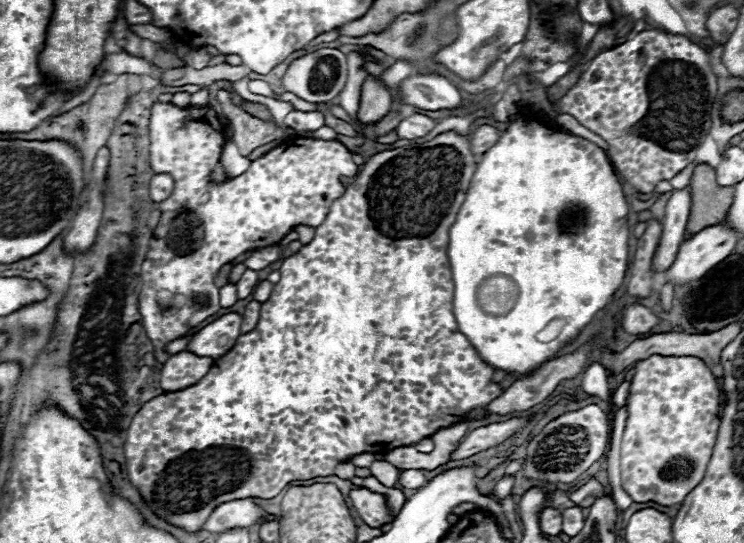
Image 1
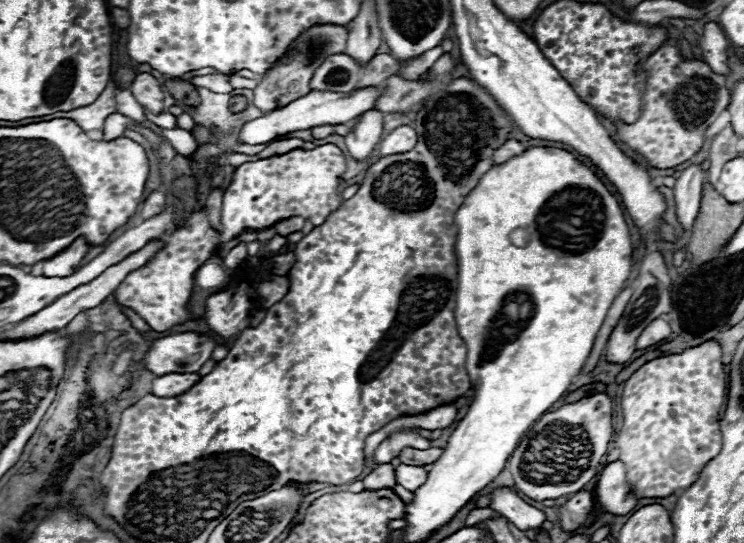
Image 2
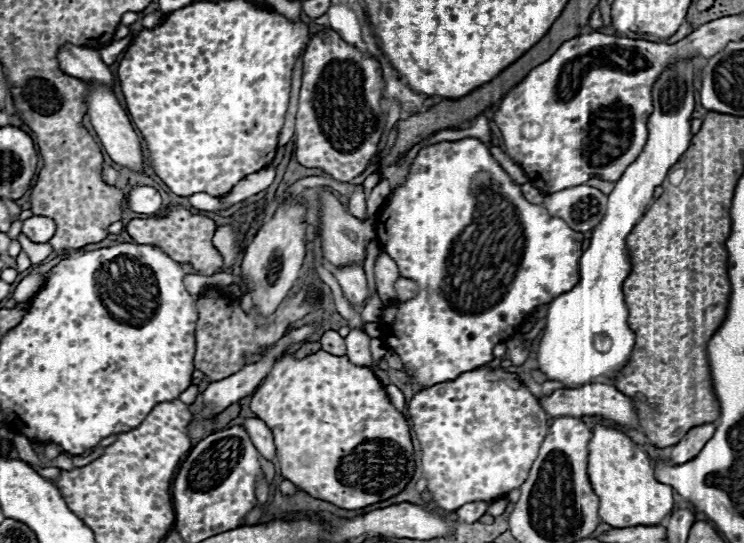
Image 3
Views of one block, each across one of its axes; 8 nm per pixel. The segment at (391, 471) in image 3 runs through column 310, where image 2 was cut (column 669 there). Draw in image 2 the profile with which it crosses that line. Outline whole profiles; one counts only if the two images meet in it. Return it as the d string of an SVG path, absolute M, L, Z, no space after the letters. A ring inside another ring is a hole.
M706 342L708 354L702 354L702 344L684 350L682 354L668 354L654 358L640 366L626 382L622 392L622 430L616 438L620 460L626 464L626 478L638 498L666 498L678 490L692 486L702 468L720 452L722 434L718 428L718 414L726 396L726 374L720 360L722 352L716 342Z

